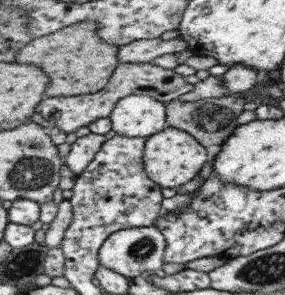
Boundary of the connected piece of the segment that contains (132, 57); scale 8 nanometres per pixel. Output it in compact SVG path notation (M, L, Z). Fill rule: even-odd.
M148 39L133 41L119 48L119 61L131 65L148 64L155 58L175 53L178 46L178 42L173 40Z

